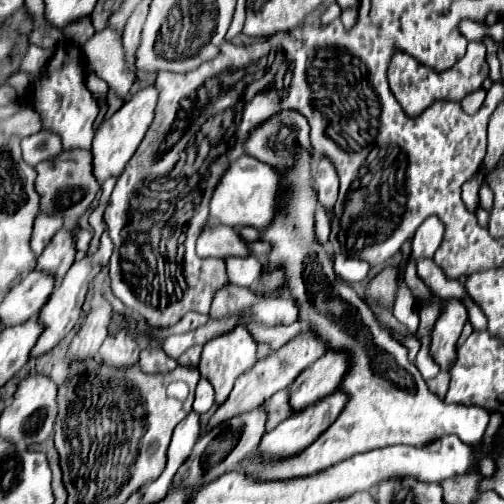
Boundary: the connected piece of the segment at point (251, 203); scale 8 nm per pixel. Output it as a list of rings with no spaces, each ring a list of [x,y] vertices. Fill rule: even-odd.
[[[243,155],[223,175],[221,183],[217,185],[213,199],[211,199],[211,223],[227,225],[227,227],[255,227],[259,231],[271,225],[271,217],[275,217],[275,209],[279,209],[279,199],[285,193],[285,185],[281,177],[271,169],[271,165]]]

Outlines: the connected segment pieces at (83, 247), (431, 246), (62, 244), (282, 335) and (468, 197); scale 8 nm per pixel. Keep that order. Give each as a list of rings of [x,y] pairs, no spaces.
[[[77,227],[77,259],[85,257],[85,253],[87,253],[87,249],[89,249],[91,239],[93,239],[93,235],[91,235],[89,231],[85,231],[85,229]]]
[[[431,215],[415,231],[413,257],[433,259],[433,255],[439,249],[441,241],[443,241],[443,221],[439,221],[439,217]]]
[[[63,227],[55,233],[45,251],[37,257],[37,269],[61,279],[75,261],[75,233]]]
[[[247,323],[247,329],[251,329],[251,333],[255,333],[255,341],[259,343],[267,343],[273,351],[279,349],[281,345],[285,345],[289,339],[293,339],[295,335],[301,333],[299,323],[291,323],[291,325],[277,325],[277,327],[265,327],[263,323]]]
[[[477,173],[475,177],[471,177],[471,179],[463,185],[461,199],[463,199],[463,203],[467,205],[467,209],[469,209],[471,213],[475,213],[475,207],[477,207],[477,203],[479,203],[479,187],[481,187],[483,179],[485,179],[485,175],[483,175],[483,173]]]

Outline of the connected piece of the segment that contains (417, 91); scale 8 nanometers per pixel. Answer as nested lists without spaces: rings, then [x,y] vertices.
[[[469,43],[465,57],[453,69],[449,69],[445,73],[433,73],[429,67],[419,65],[419,61],[415,61],[413,57],[395,53],[393,55],[395,59],[391,59],[391,65],[389,65],[389,87],[409,117],[417,117],[419,113],[423,113],[423,109],[427,109],[429,105],[433,105],[439,99],[461,101],[467,93],[473,93],[475,89],[479,89],[481,81],[487,77],[487,61],[479,53],[481,51],[479,51],[477,43]]]

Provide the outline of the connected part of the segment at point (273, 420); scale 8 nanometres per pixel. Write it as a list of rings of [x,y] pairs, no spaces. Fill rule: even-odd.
[[[283,389],[279,393],[275,393],[265,405],[267,409],[267,431],[275,429],[275,425],[279,425],[281,421],[285,421],[287,417],[293,415],[293,409],[289,405],[289,389]]]

